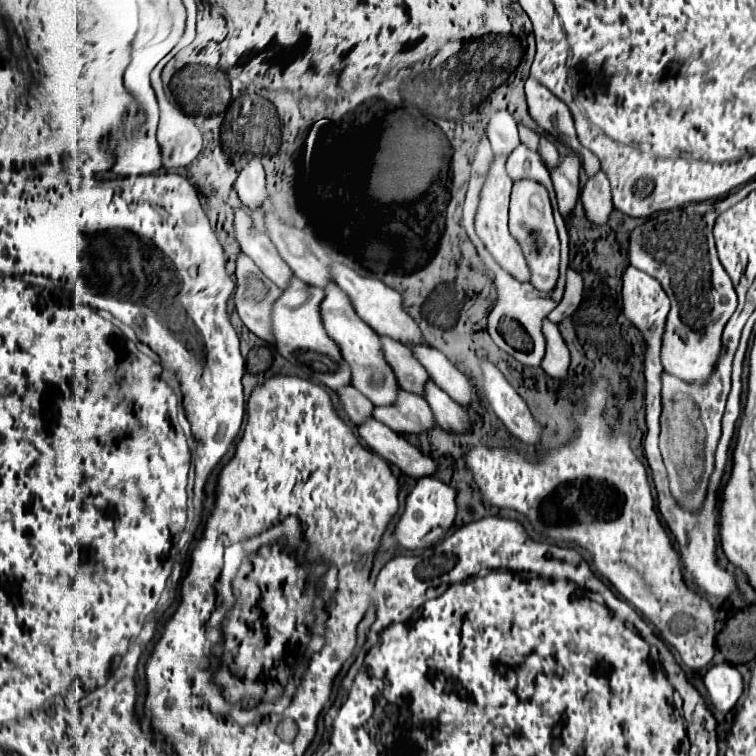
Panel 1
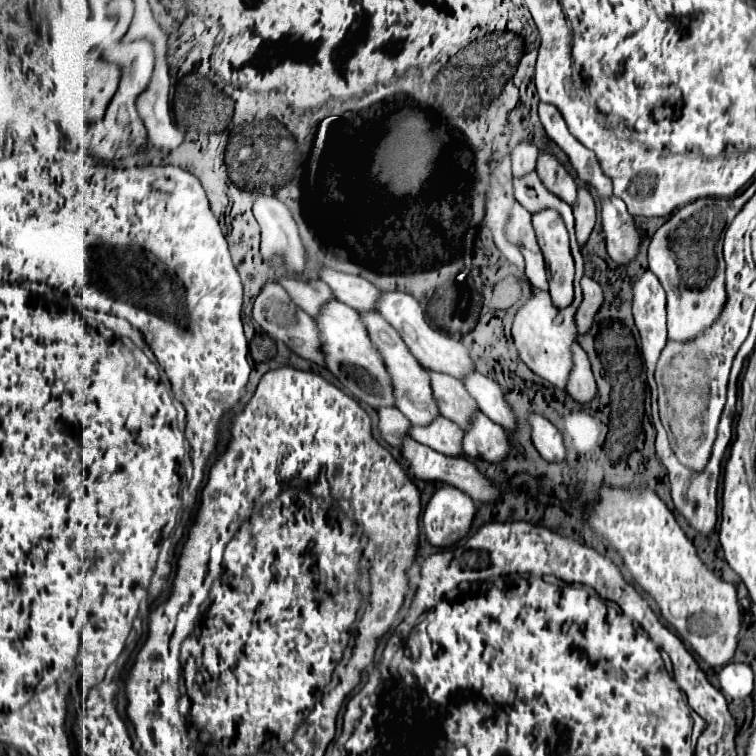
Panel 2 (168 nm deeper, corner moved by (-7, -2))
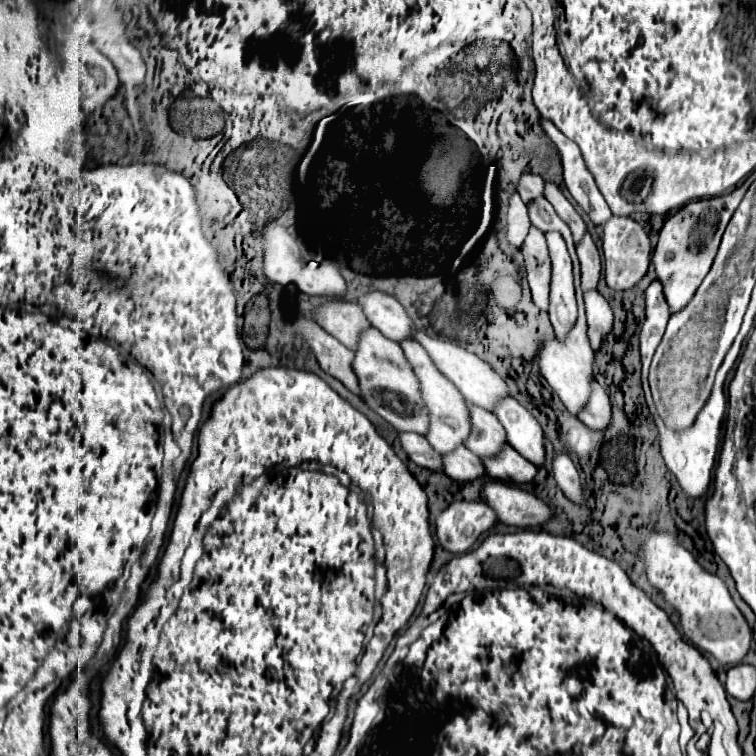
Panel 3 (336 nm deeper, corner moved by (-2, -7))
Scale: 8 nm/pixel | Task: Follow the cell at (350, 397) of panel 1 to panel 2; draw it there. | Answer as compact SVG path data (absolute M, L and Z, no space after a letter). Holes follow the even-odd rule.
M382 407L378 409L378 417L380 417L380 433L382 437L392 445L392 447L402 447L402 439L410 437L410 427L412 423L398 411L392 407Z

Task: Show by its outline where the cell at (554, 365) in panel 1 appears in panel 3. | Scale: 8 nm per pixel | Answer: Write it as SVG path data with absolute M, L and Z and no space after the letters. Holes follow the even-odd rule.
M591 382L591 394L587 406L577 414L577 418L591 430L605 430L609 426L611 420L609 396L597 382Z

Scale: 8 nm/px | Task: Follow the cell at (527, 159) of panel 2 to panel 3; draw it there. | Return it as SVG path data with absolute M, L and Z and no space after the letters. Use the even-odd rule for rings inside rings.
M523 172L517 184L517 192L521 196L521 200L527 204L529 200L535 200L537 196L543 196L543 178L539 174L533 172Z

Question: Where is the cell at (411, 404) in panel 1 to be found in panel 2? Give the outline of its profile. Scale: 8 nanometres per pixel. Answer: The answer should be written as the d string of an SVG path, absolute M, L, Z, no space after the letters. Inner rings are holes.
M446 417L434 419L428 427L412 427L410 431L412 439L416 439L422 445L428 445L430 449L450 455L450 457L462 457L462 435L464 431L452 423Z

